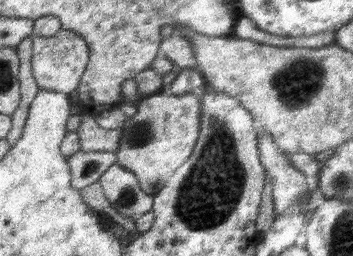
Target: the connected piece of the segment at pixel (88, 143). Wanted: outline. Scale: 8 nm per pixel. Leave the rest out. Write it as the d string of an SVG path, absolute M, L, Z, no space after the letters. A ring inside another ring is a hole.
M83 113L77 133L79 133L81 151L116 153L123 130L121 128L114 130L100 128L95 116Z

